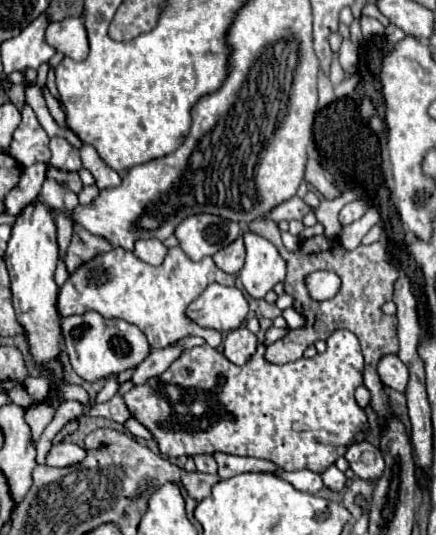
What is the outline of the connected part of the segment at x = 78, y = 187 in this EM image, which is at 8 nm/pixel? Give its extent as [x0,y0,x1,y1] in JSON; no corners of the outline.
[47,168,83,194]

